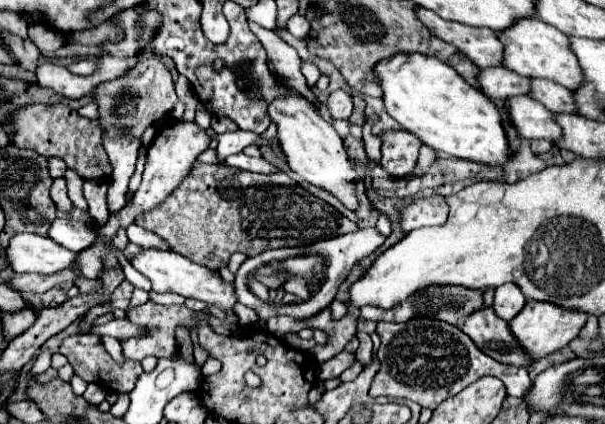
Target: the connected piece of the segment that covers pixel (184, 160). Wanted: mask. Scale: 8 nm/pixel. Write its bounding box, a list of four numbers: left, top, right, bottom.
[98,120,210,238]

